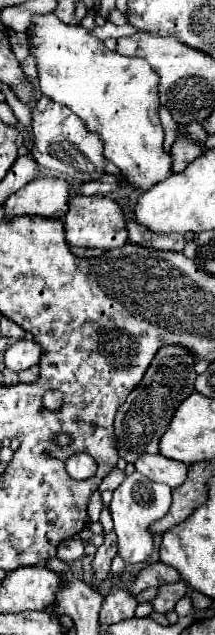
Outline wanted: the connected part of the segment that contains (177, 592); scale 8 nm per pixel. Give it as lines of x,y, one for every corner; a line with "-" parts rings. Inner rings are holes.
185,582
161,586
157,598
153,600
153,608
155,608
155,612
165,614
167,610
173,610
175,602
177,602
181,596
185,596
185,590
187,590
187,584
185,584

